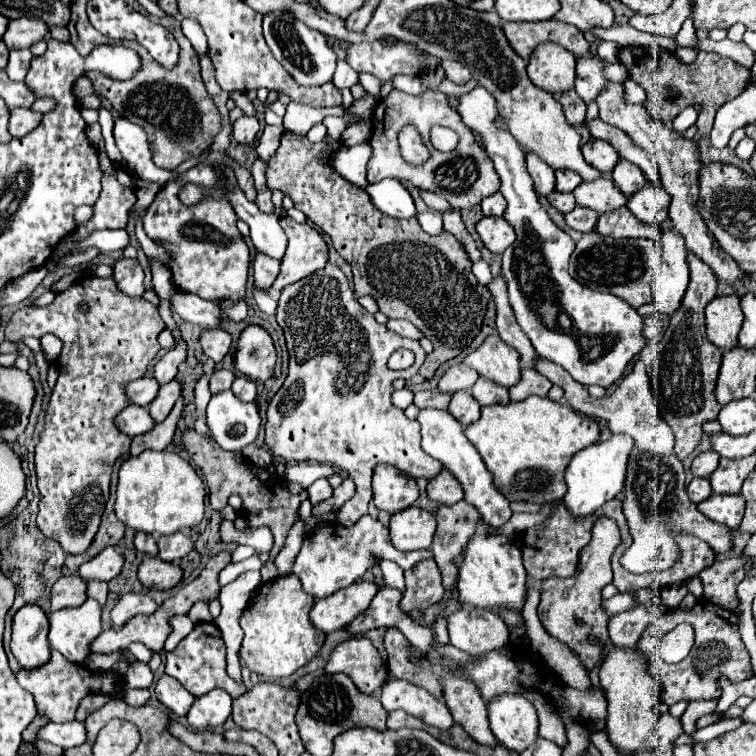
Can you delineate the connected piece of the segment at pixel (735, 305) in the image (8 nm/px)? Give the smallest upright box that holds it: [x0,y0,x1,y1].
[706,295,742,351]

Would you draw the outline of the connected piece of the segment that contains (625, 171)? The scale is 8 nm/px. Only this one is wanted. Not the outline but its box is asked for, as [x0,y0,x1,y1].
[612,159,646,197]

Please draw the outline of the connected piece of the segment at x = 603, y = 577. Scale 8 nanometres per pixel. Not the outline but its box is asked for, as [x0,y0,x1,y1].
[538,519,620,671]

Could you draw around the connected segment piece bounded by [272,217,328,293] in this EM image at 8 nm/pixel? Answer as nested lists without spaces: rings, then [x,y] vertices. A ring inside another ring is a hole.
[[[280,217],[280,225],[288,237],[288,247],[282,257],[280,273],[272,285],[272,293],[280,293],[286,285],[324,269],[328,263],[328,247],[314,227],[296,223],[290,217]]]

